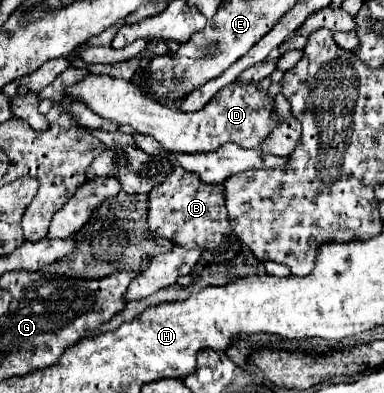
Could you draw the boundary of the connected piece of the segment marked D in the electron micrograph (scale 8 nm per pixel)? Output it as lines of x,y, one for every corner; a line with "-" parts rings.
88,75
84,81
70,87
68,95
70,99
80,95
80,99
84,99
84,103
100,117
120,125
130,125
138,133
154,137
164,149
174,153
216,151
224,143
236,143
244,149
260,151
266,137
270,137
274,127
280,123
280,117
274,111
274,101
268,97
268,91
258,87
258,83
234,81
232,85
226,85
222,91
218,91
212,101
196,113
182,113
180,109
152,101
130,81
104,75

